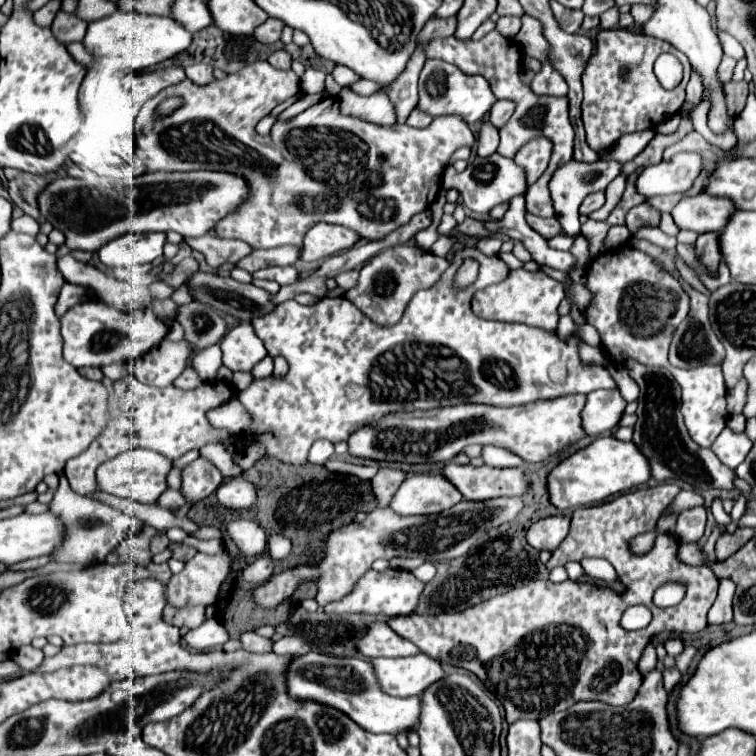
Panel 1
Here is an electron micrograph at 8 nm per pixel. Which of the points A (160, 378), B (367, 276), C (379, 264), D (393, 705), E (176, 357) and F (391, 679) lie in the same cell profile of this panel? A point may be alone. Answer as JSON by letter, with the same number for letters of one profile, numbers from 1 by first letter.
{"A":1,"B":2,"C":2,"D":3,"E":1,"F":4}

